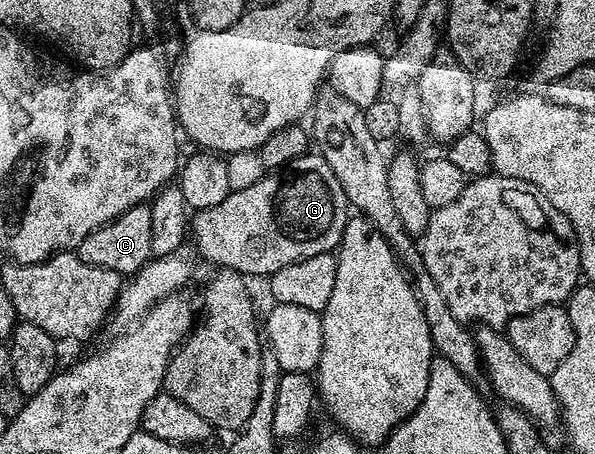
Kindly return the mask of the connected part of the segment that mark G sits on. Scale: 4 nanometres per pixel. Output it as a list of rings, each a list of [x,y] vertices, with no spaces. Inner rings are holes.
[[[308,152],[302,154],[300,158],[293,160],[288,166],[278,172],[264,173],[263,178],[257,180],[257,184],[252,184],[250,188],[232,190],[229,196],[225,196],[225,200],[221,200],[221,204],[213,204],[213,208],[194,211],[193,242],[195,238],[195,246],[199,249],[200,256],[205,261],[212,262],[212,267],[236,270],[238,274],[244,276],[252,276],[251,274],[270,276],[277,273],[281,268],[285,268],[285,264],[297,264],[297,260],[309,260],[309,256],[321,256],[322,254],[332,253],[338,247],[339,241],[343,239],[348,217],[349,203],[345,192],[341,188],[341,184],[337,181],[337,176],[333,176],[333,168],[329,168],[329,164],[325,164],[325,160],[318,152]]]

